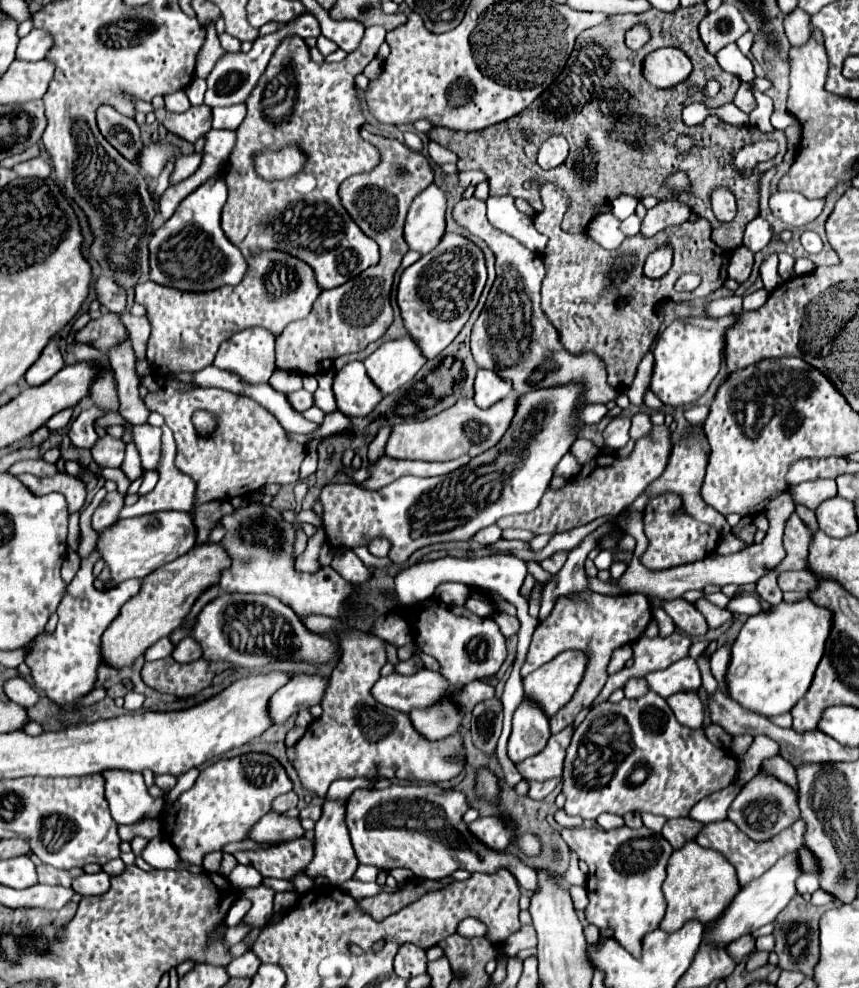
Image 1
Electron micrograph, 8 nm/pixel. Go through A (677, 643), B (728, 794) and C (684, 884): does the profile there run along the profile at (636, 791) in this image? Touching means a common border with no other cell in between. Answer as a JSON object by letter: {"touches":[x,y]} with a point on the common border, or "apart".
{"A":{"touches":[599,703]},"B":{"touches":[707,795]},"C":"apart"}

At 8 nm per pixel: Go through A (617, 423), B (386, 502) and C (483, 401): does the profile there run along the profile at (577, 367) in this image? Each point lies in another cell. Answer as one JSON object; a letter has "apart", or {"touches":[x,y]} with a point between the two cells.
{"A":"apart","B":{"touches":[557,387]},"C":{"touches":[499,376]}}

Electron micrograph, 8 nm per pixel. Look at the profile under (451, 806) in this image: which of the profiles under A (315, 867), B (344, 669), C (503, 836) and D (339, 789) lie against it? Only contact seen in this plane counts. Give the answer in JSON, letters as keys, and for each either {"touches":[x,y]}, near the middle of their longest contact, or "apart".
{"A":{"touches":[349,834]},"B":{"touches":[424,782]},"C":{"touches":[481,841]},"D":{"touches":[358,788]}}

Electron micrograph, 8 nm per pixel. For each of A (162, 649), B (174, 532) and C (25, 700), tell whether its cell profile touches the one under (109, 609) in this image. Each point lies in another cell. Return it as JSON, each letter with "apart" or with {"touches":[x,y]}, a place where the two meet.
{"A":"apart","B":{"touches":[124,580]},"C":{"touches":[35,687]}}

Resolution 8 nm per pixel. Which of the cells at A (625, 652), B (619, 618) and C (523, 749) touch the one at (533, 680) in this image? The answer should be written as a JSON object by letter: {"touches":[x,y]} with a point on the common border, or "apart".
{"A":"apart","B":{"touches":[580,680]},"C":{"touches":[539,706]}}

